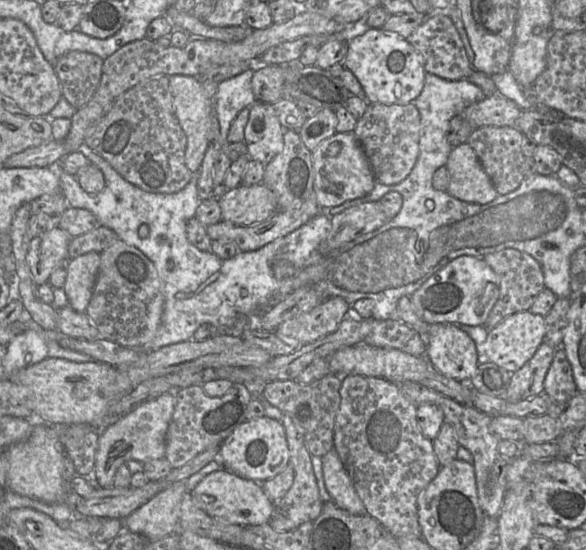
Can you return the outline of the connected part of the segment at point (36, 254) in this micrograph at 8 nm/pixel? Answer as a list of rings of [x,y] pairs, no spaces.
[[[54,223],[30,240],[26,260],[37,285],[48,283],[52,271],[68,258],[71,239],[66,231]]]

